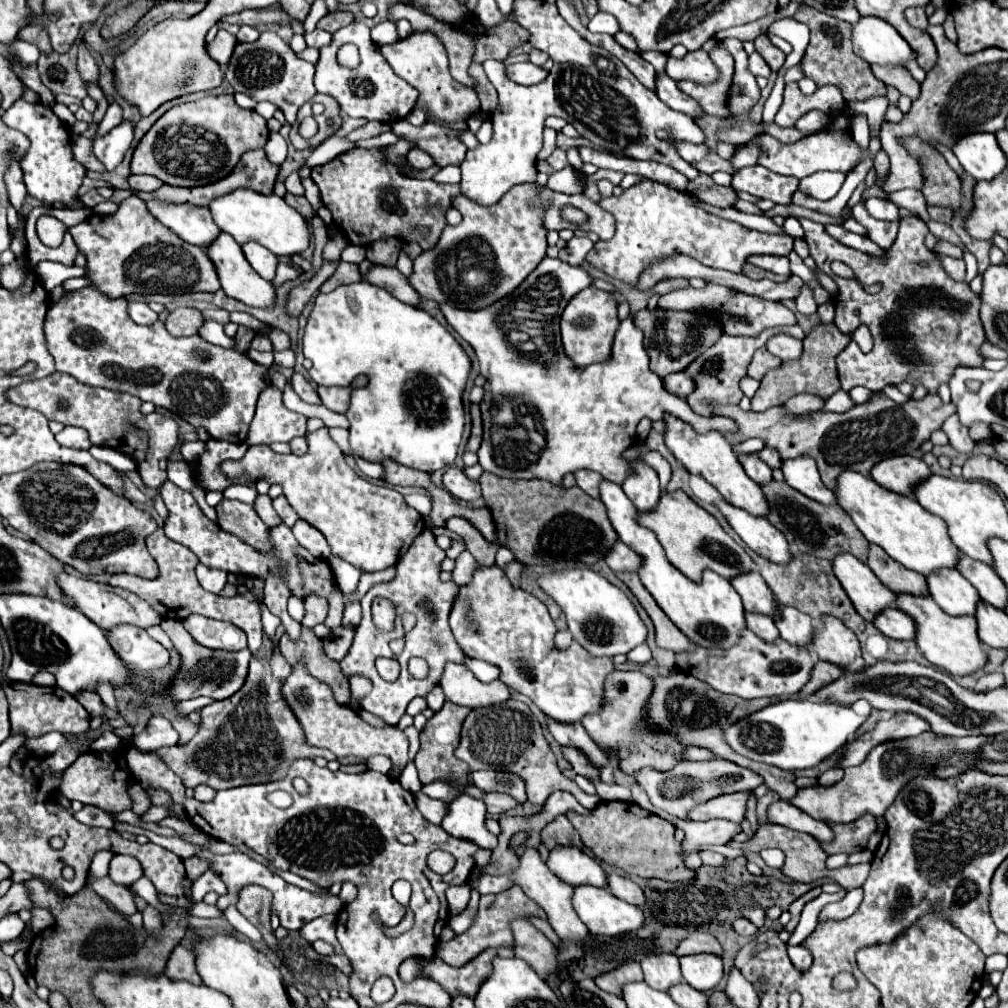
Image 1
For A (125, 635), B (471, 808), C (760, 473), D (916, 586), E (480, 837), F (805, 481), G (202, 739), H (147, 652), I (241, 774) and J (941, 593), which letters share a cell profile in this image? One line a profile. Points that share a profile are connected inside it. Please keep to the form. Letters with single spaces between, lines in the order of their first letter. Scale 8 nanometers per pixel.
A H
B E
C
D
F
G I
J

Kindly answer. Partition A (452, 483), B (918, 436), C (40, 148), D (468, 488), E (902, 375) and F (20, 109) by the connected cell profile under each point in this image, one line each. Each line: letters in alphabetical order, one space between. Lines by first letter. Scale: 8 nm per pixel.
A D
B
C F
E

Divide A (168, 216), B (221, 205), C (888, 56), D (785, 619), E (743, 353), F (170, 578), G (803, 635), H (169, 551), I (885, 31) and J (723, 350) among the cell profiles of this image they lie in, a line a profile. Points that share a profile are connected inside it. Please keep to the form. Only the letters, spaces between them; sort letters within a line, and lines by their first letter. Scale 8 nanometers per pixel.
A
B
C I
D G
E J
F H

